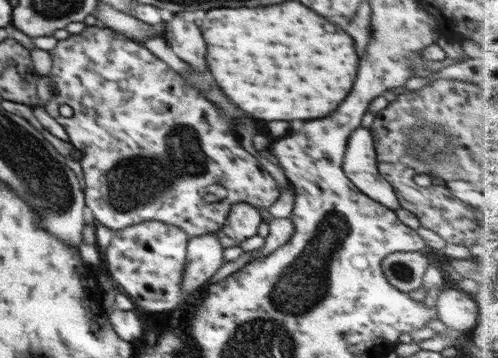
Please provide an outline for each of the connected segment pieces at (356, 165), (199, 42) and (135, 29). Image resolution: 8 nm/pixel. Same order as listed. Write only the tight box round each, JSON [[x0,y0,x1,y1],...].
[[343,127,400,211],[162,15,208,72],[96,2,161,44]]

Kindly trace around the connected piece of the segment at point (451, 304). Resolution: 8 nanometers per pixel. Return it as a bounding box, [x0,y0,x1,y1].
[436,287,482,333]

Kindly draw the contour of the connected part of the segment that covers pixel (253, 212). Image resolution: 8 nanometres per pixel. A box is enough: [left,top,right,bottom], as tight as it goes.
[221,203,262,246]

